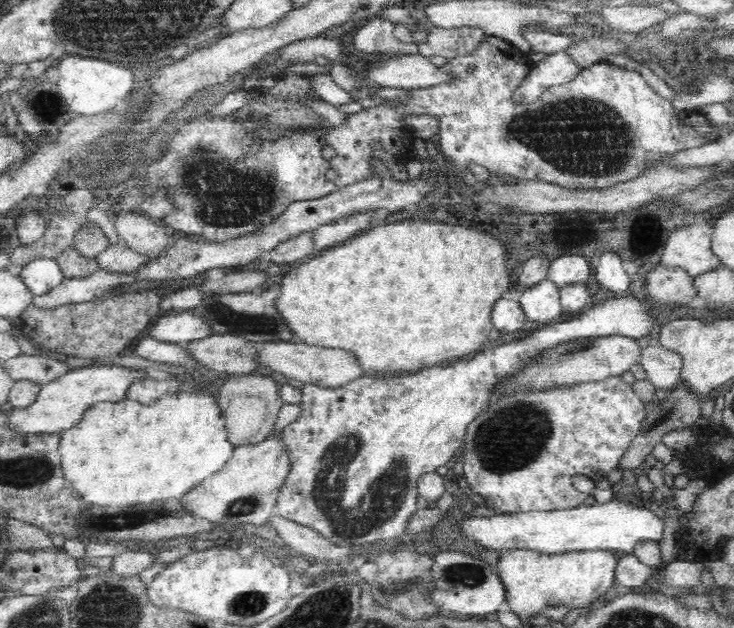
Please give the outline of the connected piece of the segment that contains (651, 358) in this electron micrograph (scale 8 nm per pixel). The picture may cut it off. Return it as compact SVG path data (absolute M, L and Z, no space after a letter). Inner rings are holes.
M662 346L646 347L642 354L644 371L648 380L658 389L672 390L682 381L684 359L682 355Z

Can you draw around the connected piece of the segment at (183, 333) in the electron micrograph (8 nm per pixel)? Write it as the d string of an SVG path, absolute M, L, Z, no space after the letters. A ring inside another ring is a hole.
M192 310L162 316L150 328L149 336L178 343L202 340L214 335L214 328Z

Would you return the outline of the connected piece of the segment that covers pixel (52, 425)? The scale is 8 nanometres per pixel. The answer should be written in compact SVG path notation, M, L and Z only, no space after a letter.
M96 366L71 370L54 381L41 386L36 401L22 408L8 408L4 427L12 434L28 436L28 434L61 434L77 426L82 415L90 406L98 402L121 402L127 398L126 392L142 375L124 368L114 366Z

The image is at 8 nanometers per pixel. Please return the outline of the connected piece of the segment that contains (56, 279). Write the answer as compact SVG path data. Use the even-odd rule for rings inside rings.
M35 258L23 266L20 275L36 295L50 292L66 278L54 258Z

